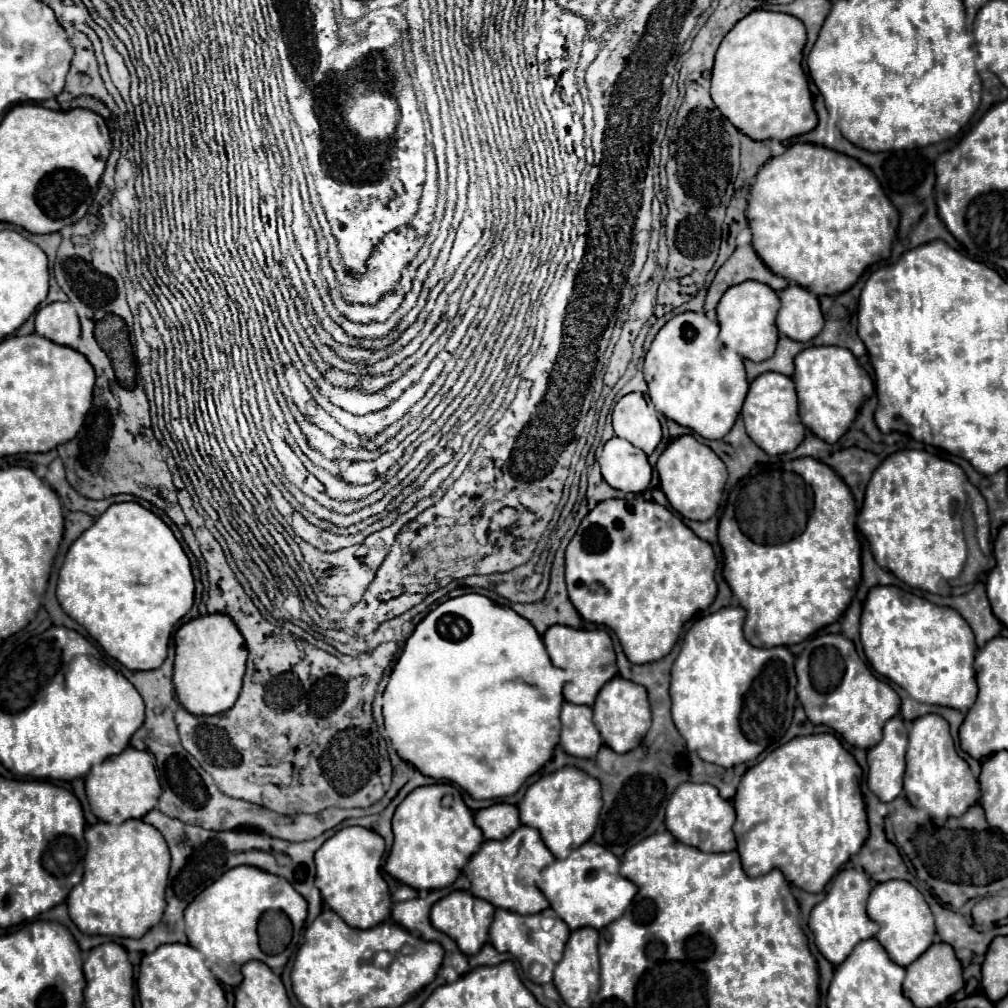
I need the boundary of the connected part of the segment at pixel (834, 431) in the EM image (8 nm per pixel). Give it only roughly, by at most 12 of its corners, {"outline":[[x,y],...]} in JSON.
{"outline":[[843,347],[803,349],[793,381],[801,423],[847,433],[874,382]]}

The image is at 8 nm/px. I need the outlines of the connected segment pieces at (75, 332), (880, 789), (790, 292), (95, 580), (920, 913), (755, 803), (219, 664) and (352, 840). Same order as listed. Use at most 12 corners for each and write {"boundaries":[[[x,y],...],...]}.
{"boundaries":[[[69,303],[41,307],[35,331],[57,345],[81,335]],[[885,723],[867,751],[869,789],[883,801],[903,791],[907,725]],[[791,283],[779,291],[777,329],[811,341],[823,329],[819,301]],[[139,503],[69,547],[63,611],[129,671],[165,661],[191,563]],[[907,881],[877,883],[867,915],[889,959],[911,965],[935,939]],[[831,733],[795,737],[733,797],[743,871],[821,893],[869,835]],[[227,615],[175,633],[173,687],[191,715],[231,709],[245,639]],[[345,827],[315,853],[315,887],[349,927],[391,913],[383,839]]]}

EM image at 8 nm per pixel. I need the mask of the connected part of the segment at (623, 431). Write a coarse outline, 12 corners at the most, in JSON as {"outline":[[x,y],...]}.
{"outline":[[643,393],[621,397],[613,431],[647,455],[661,443],[657,411]]}

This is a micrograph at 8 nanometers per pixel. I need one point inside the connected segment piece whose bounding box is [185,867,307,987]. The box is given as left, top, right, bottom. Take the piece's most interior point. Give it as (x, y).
(221, 922)

